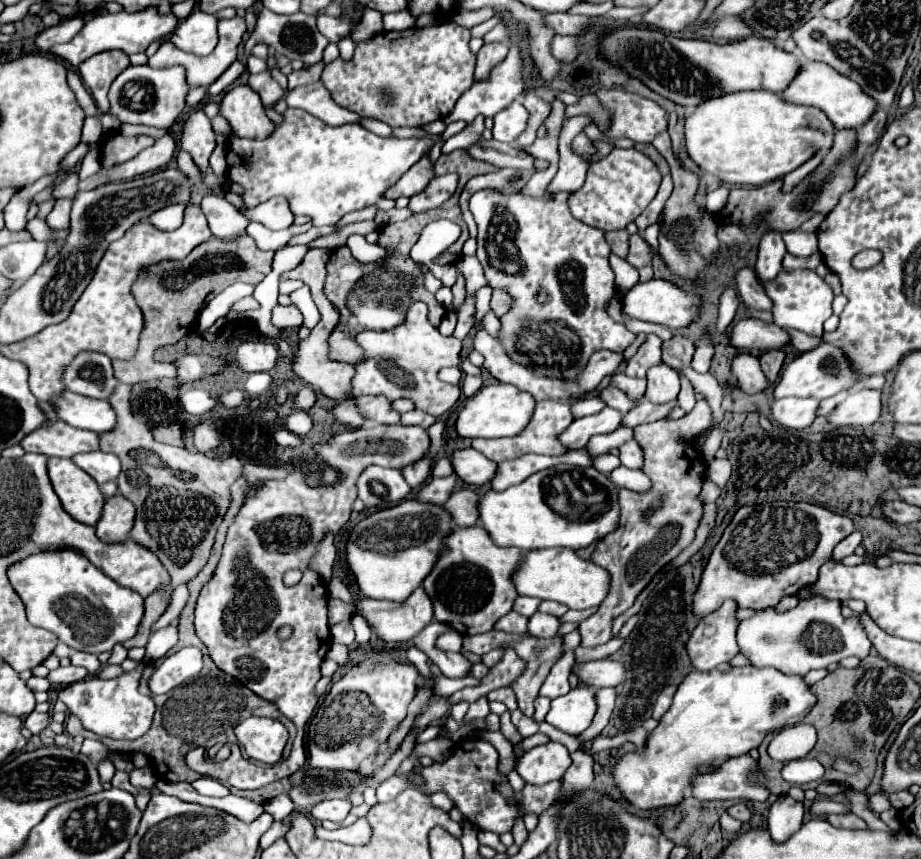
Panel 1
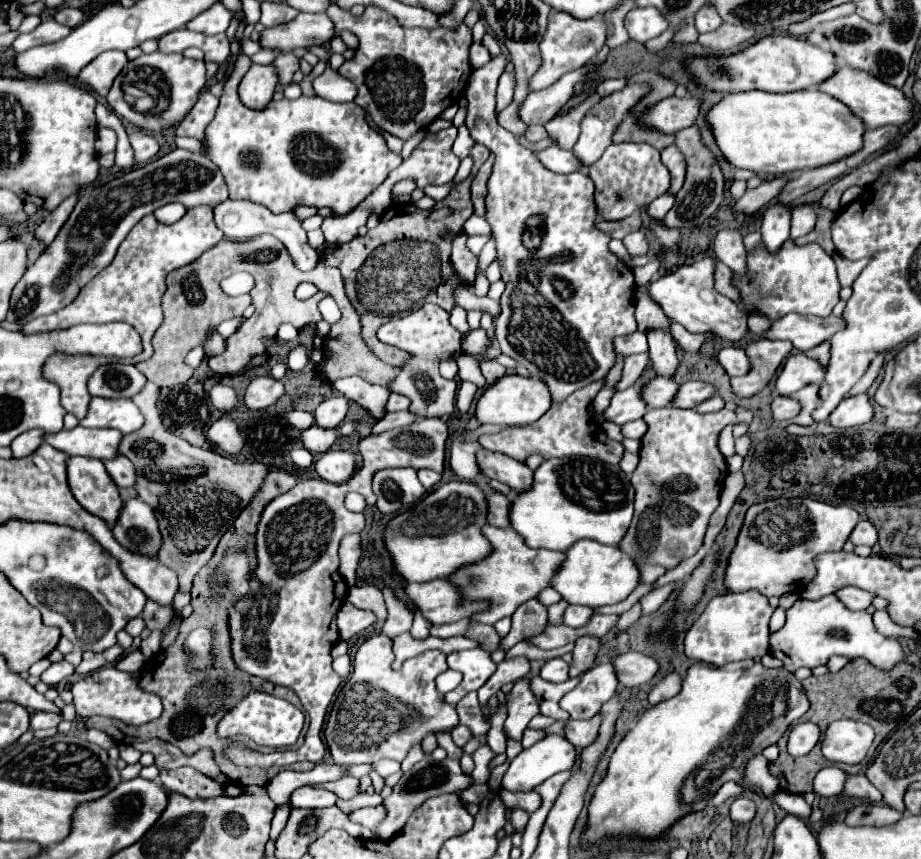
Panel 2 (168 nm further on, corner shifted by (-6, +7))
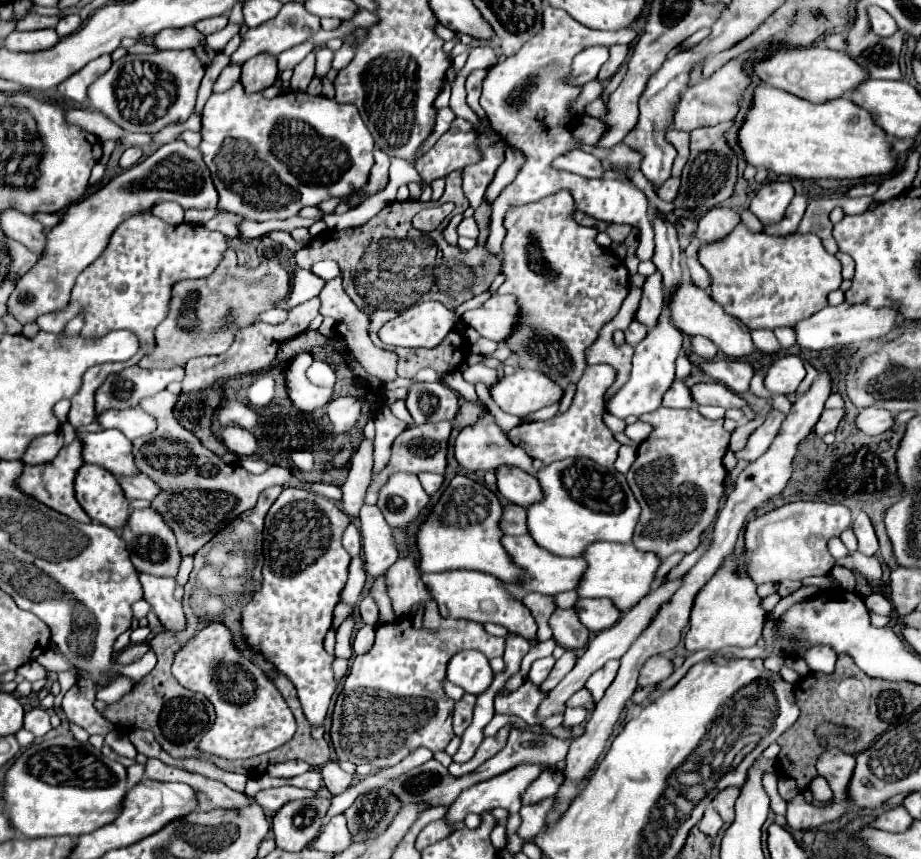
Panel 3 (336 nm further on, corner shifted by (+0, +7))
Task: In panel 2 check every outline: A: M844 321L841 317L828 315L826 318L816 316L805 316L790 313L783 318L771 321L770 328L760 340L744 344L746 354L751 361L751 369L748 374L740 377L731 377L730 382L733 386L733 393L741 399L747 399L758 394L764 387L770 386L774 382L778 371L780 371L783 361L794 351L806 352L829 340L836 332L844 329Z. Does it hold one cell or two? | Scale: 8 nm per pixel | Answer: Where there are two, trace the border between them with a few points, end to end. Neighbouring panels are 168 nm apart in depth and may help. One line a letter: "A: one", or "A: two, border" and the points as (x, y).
A: two, border (763, 337), (788, 340), (794, 350)

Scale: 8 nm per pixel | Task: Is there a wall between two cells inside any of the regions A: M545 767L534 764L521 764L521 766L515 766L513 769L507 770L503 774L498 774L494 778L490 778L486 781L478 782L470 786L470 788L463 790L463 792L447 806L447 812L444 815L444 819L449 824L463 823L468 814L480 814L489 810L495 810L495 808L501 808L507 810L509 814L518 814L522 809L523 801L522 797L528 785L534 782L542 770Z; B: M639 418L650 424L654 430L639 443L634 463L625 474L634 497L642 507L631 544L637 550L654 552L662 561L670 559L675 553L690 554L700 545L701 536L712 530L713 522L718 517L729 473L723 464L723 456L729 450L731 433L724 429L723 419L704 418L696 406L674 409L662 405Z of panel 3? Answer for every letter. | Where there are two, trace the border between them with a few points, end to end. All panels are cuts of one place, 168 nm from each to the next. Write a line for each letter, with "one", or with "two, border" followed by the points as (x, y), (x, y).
A: one
B: one

